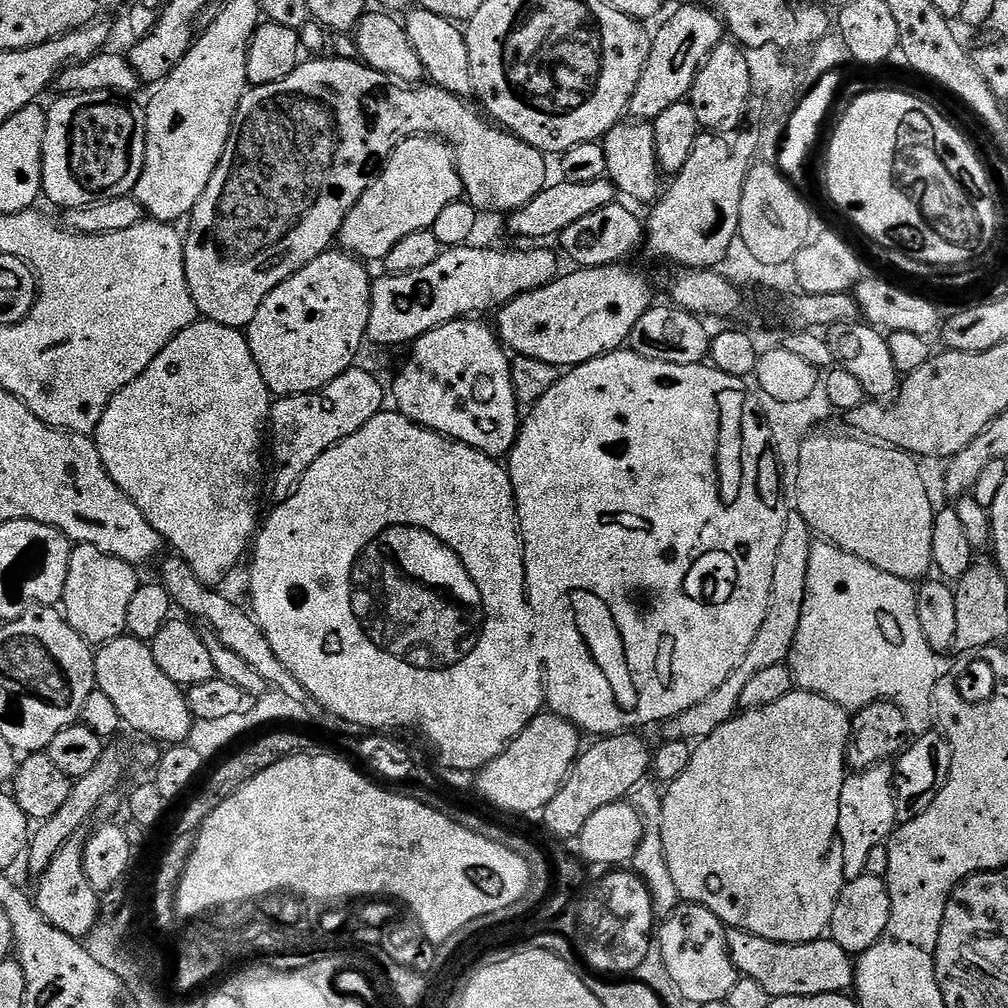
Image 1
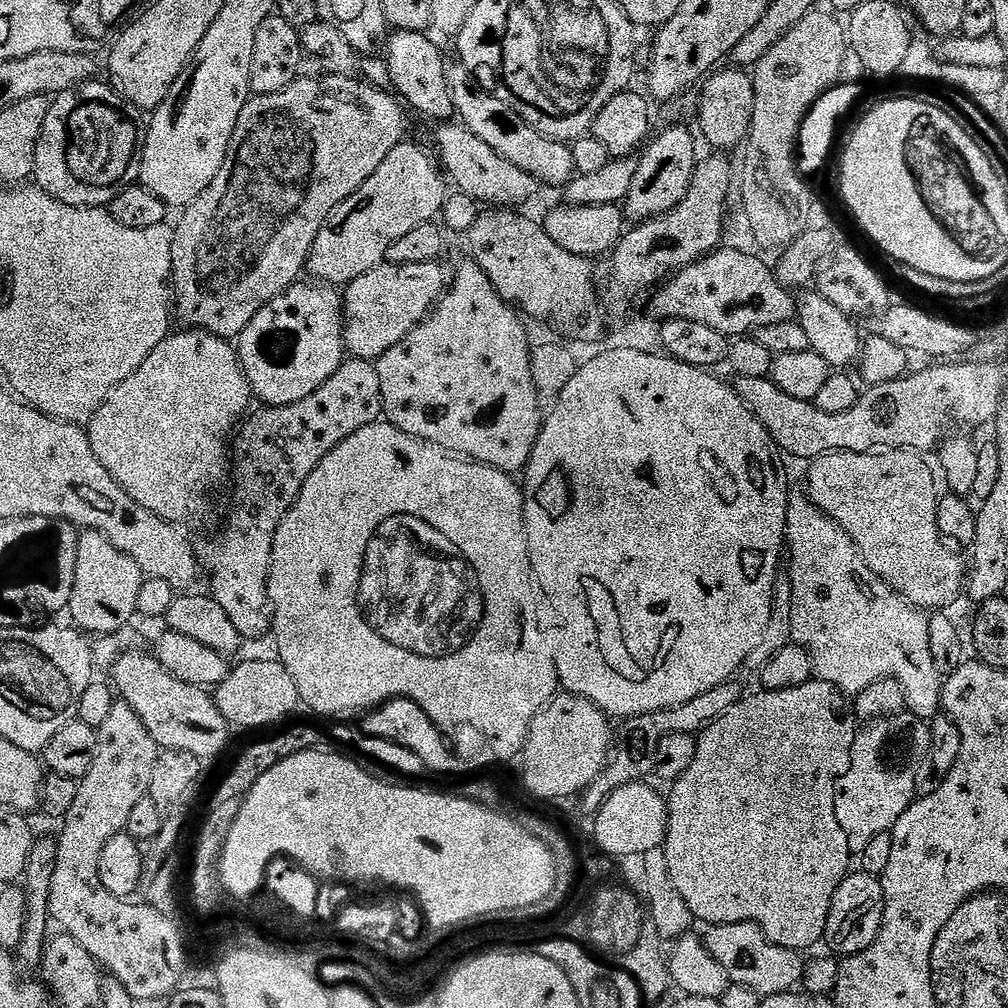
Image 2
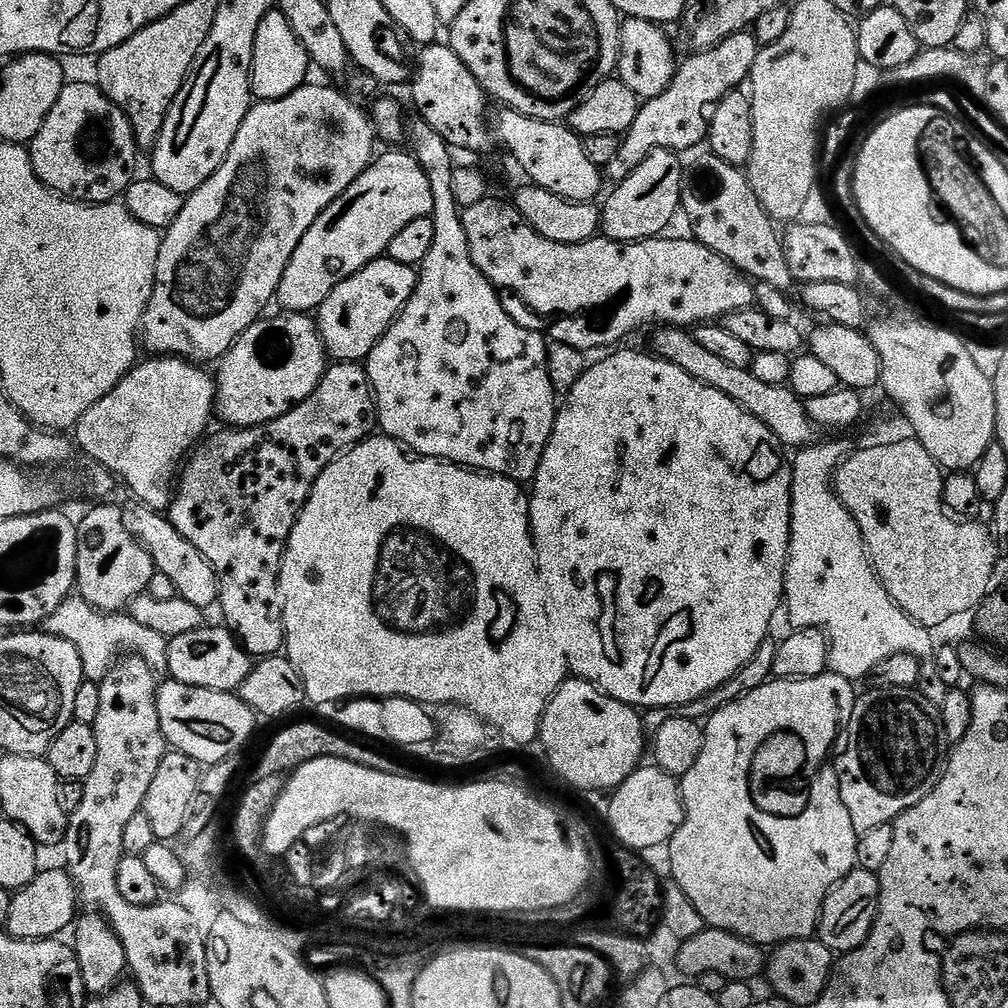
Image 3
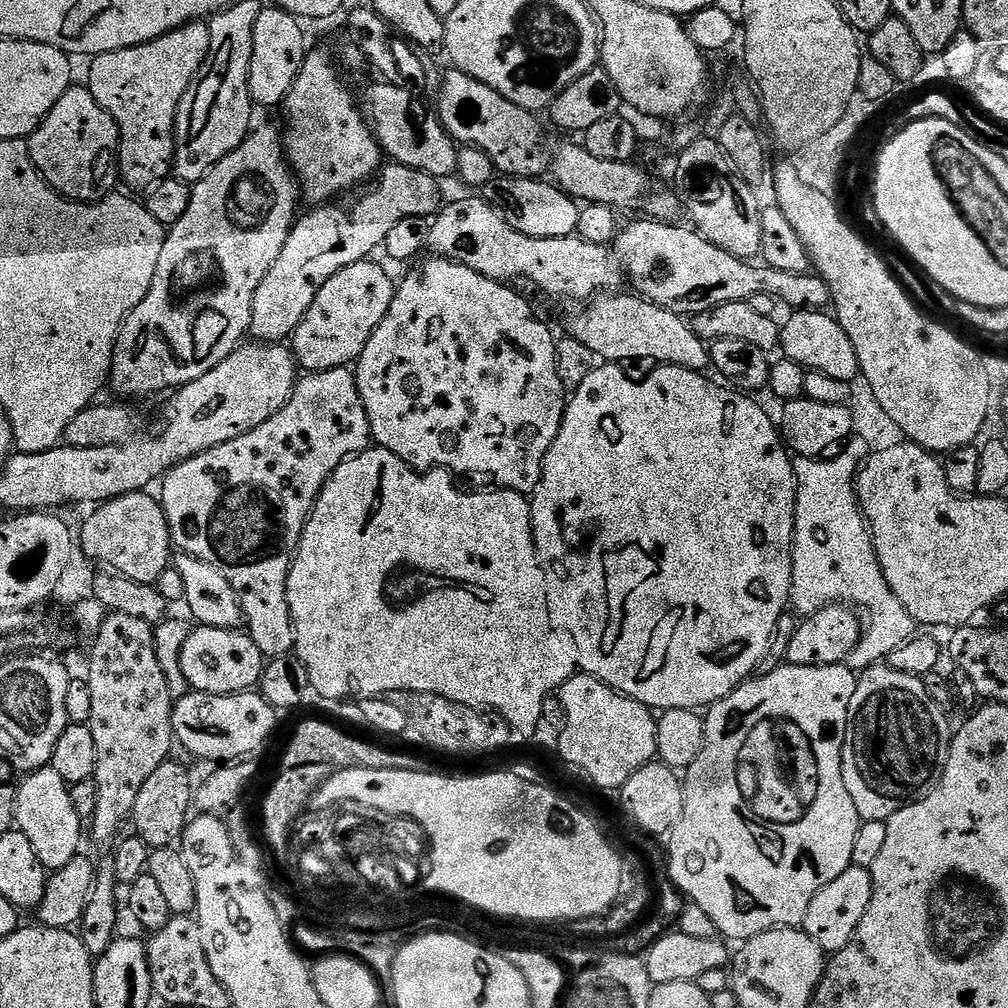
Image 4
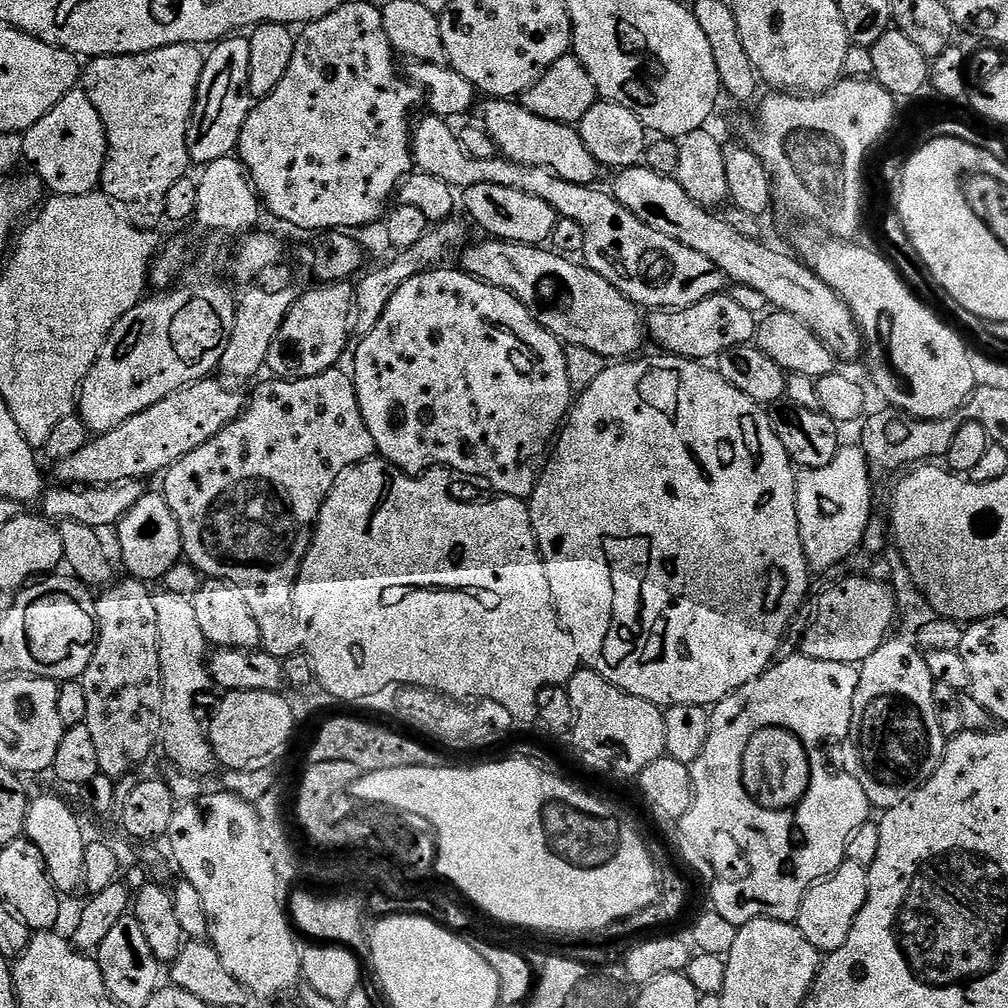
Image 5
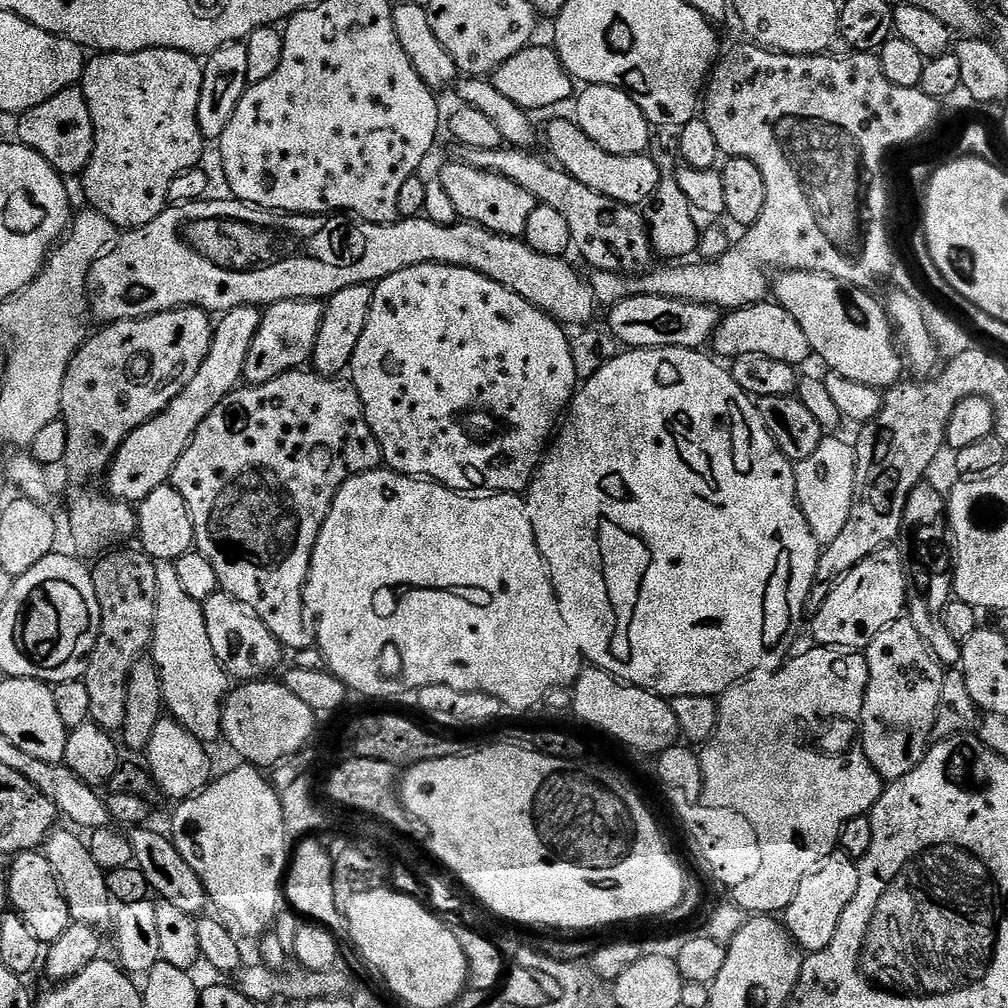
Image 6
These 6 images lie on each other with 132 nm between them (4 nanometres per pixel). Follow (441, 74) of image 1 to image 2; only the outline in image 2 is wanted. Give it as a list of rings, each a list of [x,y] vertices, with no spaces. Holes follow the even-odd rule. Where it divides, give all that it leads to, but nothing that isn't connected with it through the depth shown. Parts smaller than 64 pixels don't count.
[[[455,67],[447,69],[448,92],[452,96],[455,115],[457,117],[460,115],[459,123],[467,127],[469,132],[482,142],[486,142],[490,149],[496,151],[507,162],[520,167],[541,185],[542,183],[567,185],[568,181],[573,179],[576,170],[571,147],[563,140],[551,140],[531,128],[513,108],[506,106],[506,102],[502,102],[491,92],[484,91],[467,68]]]

